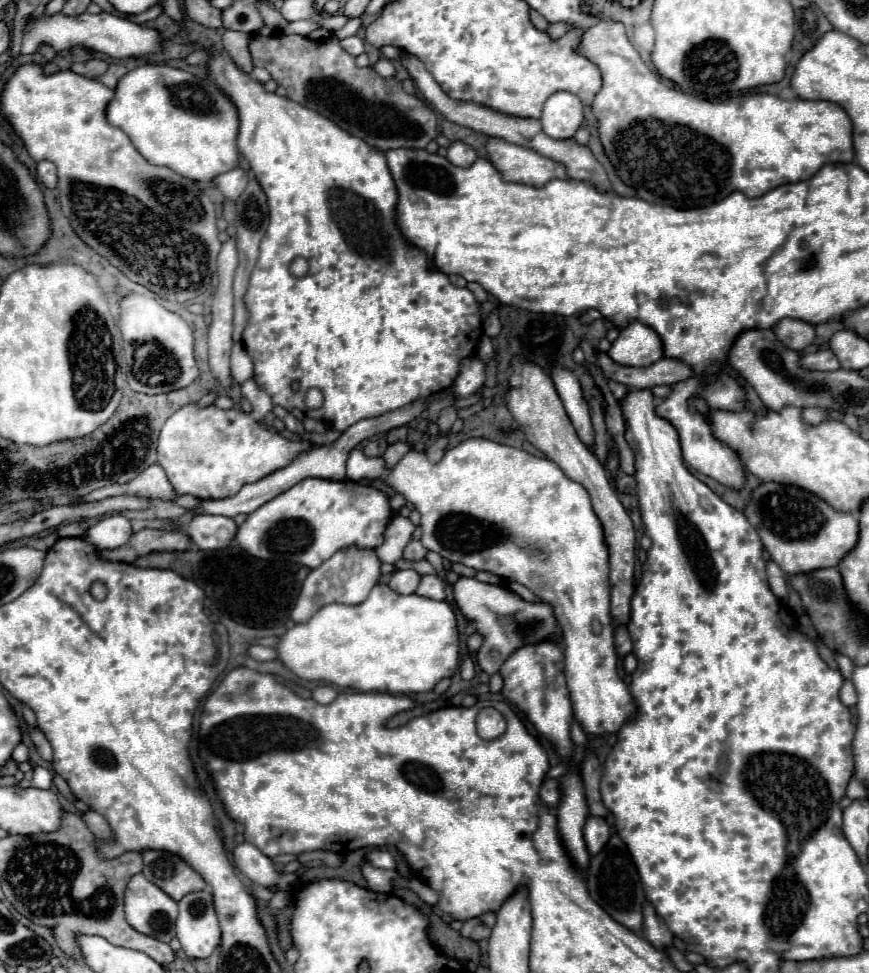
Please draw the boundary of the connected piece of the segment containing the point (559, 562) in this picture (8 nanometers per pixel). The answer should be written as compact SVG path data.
M470 438L446 450L438 464L428 464L426 456L408 452L394 470L384 470L382 458L368 458L354 448L348 456L348 480L384 480L420 512L422 544L450 562L460 562L474 570L486 570L532 590L542 602L554 606L564 642L564 676L570 690L572 708L586 734L614 734L636 716L634 696L616 674L614 626L610 616L608 550L602 524L590 506L584 486L572 482L548 458L536 458L518 448L510 448L486 438Z

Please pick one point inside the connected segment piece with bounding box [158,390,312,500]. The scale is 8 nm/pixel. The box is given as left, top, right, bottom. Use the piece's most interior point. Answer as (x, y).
(210, 453)

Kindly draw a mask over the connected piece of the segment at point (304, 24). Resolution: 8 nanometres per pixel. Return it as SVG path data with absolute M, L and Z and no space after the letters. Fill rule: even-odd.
M300 20L300 22L292 22L292 24L288 24L282 32L286 35L288 34L300 34L300 36L308 36L312 30L316 30L318 26L314 24L314 22L310 22L310 20Z

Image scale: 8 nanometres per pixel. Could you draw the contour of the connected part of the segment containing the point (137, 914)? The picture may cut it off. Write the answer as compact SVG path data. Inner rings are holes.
M142 874L130 878L124 894L128 924L148 936L162 942L170 942L174 932L174 920L178 916L178 904L166 896L158 886L150 884Z

